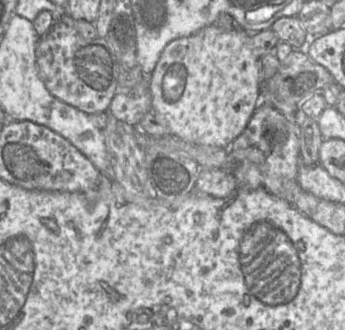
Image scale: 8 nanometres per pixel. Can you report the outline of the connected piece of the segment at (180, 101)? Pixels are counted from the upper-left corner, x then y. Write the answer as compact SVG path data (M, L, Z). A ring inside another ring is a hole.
M211 24L190 36L174 39L163 49L149 78L151 111L166 121L171 135L196 145L228 149L259 104L258 59L251 50L249 34L243 30L224 30Z

